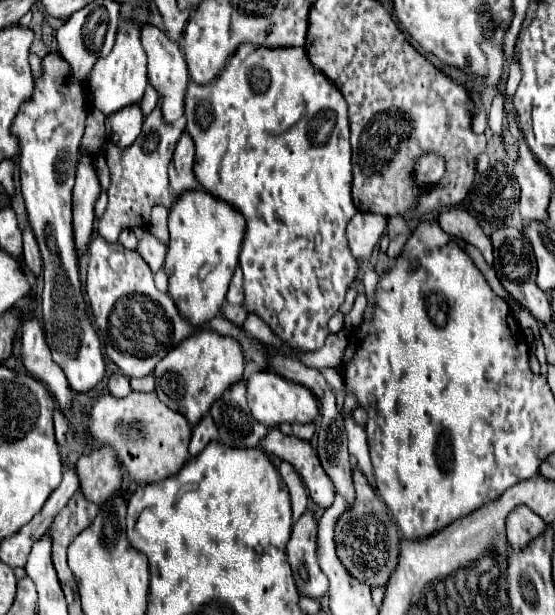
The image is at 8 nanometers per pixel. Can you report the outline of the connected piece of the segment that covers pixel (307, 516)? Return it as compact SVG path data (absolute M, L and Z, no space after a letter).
M304 512L302 518L298 518L298 522L294 522L292 536L290 536L290 542L286 546L288 560L290 560L290 566L292 566L292 574L294 574L298 592L304 594L304 596L310 596L310 598L322 598L328 592L328 578L320 570L320 566L316 562L316 546L318 546L316 544L316 528L318 526L316 526L316 520L314 520L312 512Z

